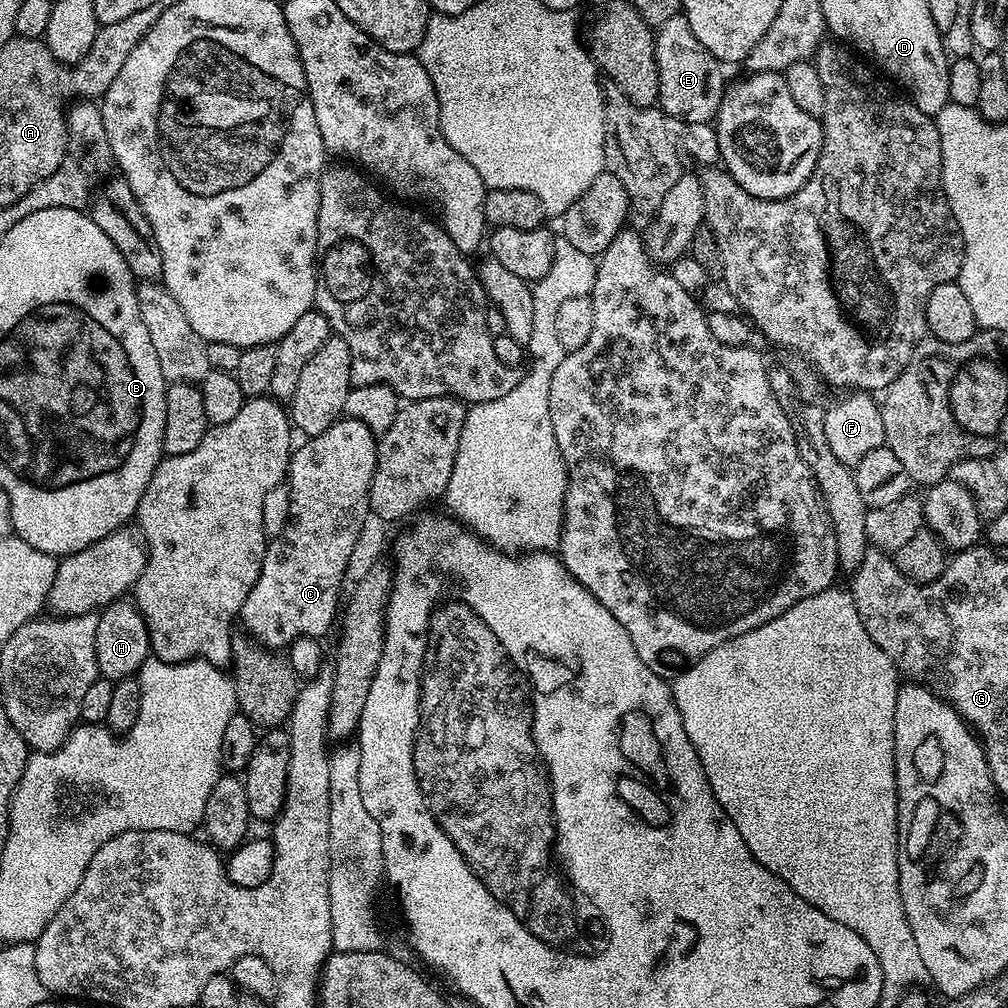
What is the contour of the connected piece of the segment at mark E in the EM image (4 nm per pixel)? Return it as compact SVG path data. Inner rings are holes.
M681 12L660 24L654 34L655 62L658 66L659 98L665 116L681 125L715 121L726 91L721 61L714 58L695 37L689 20Z

